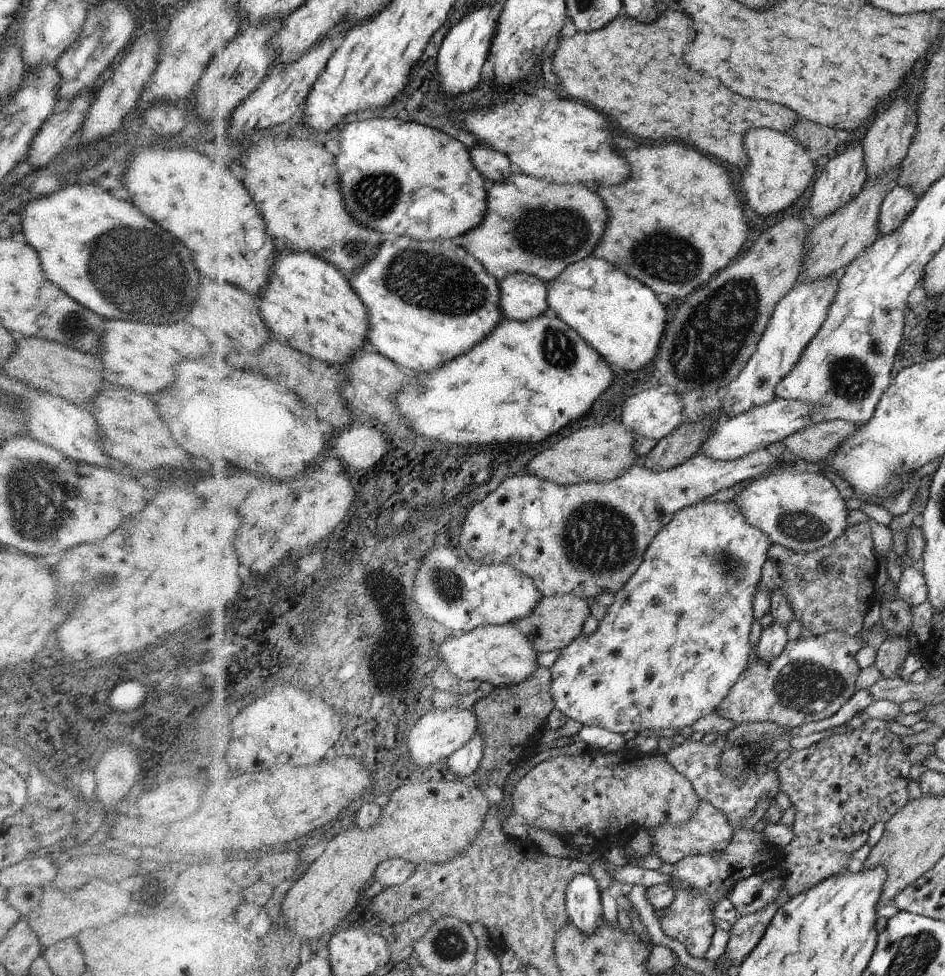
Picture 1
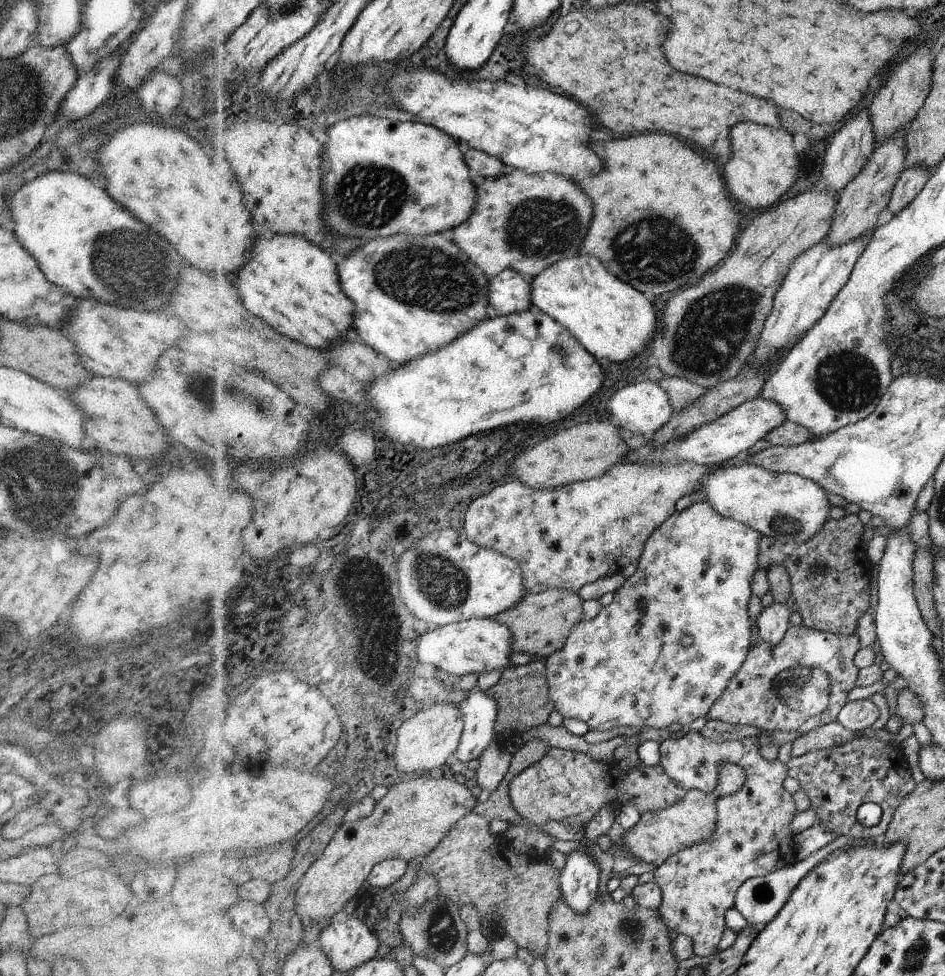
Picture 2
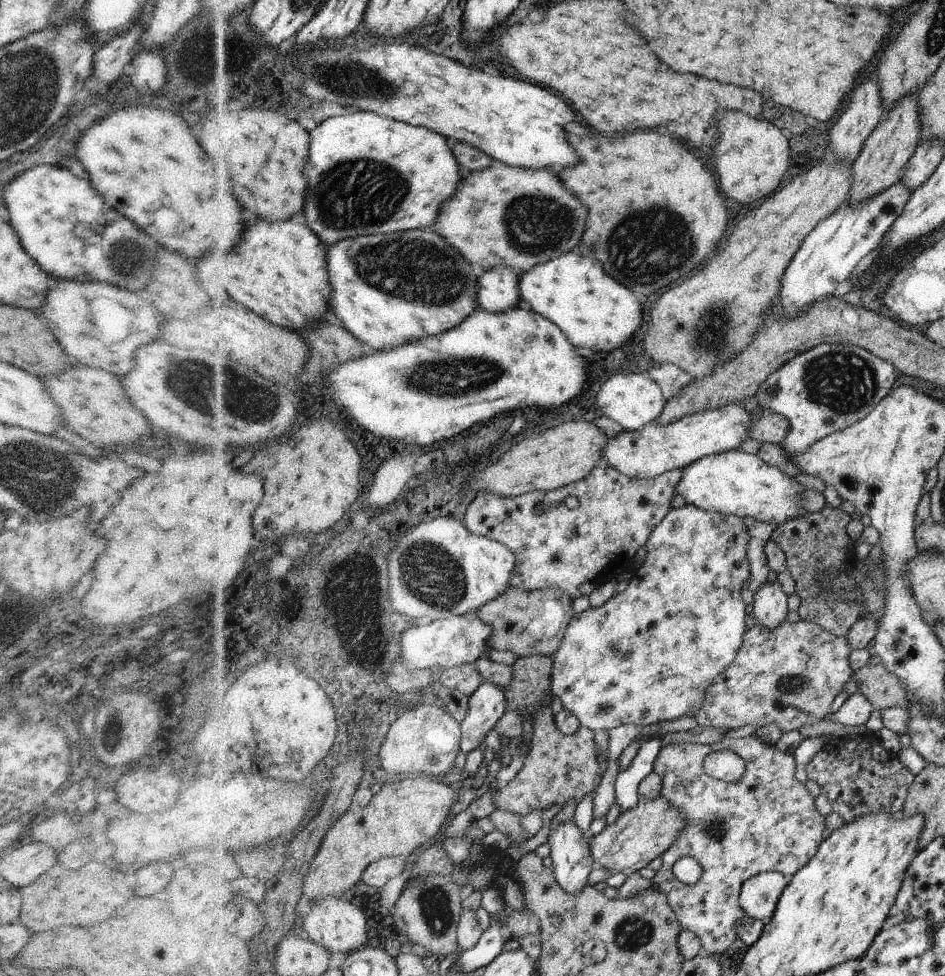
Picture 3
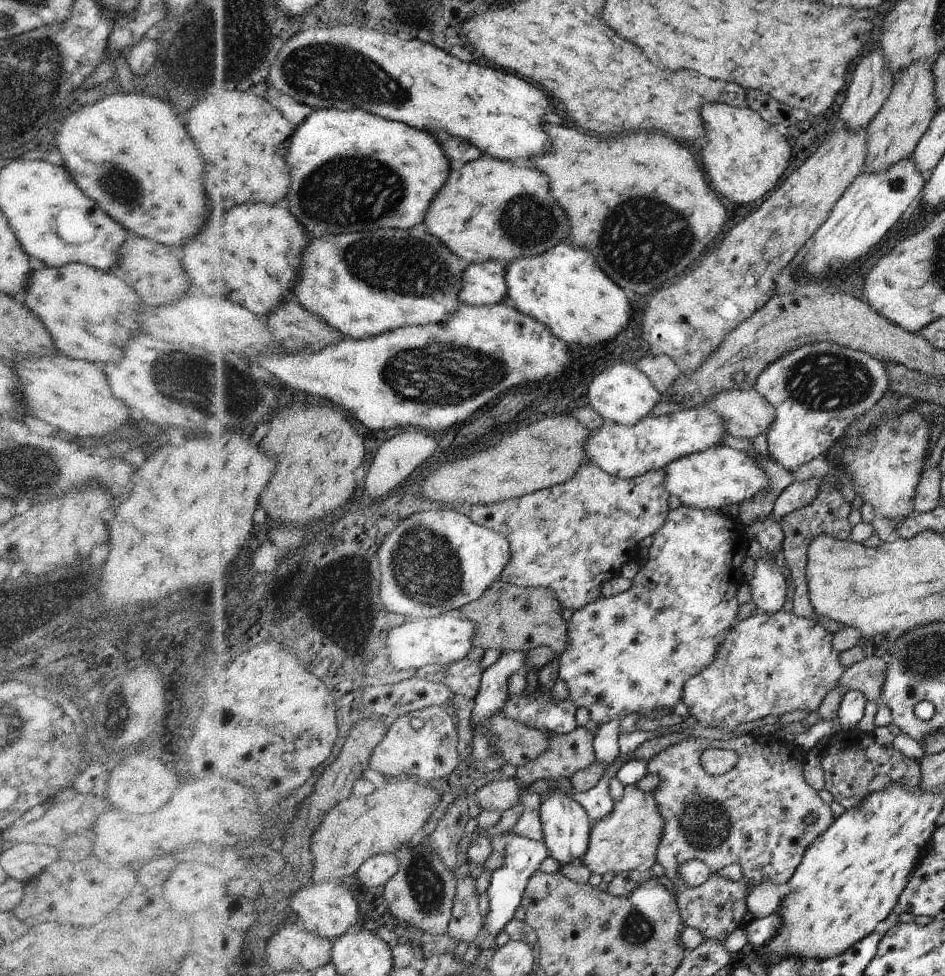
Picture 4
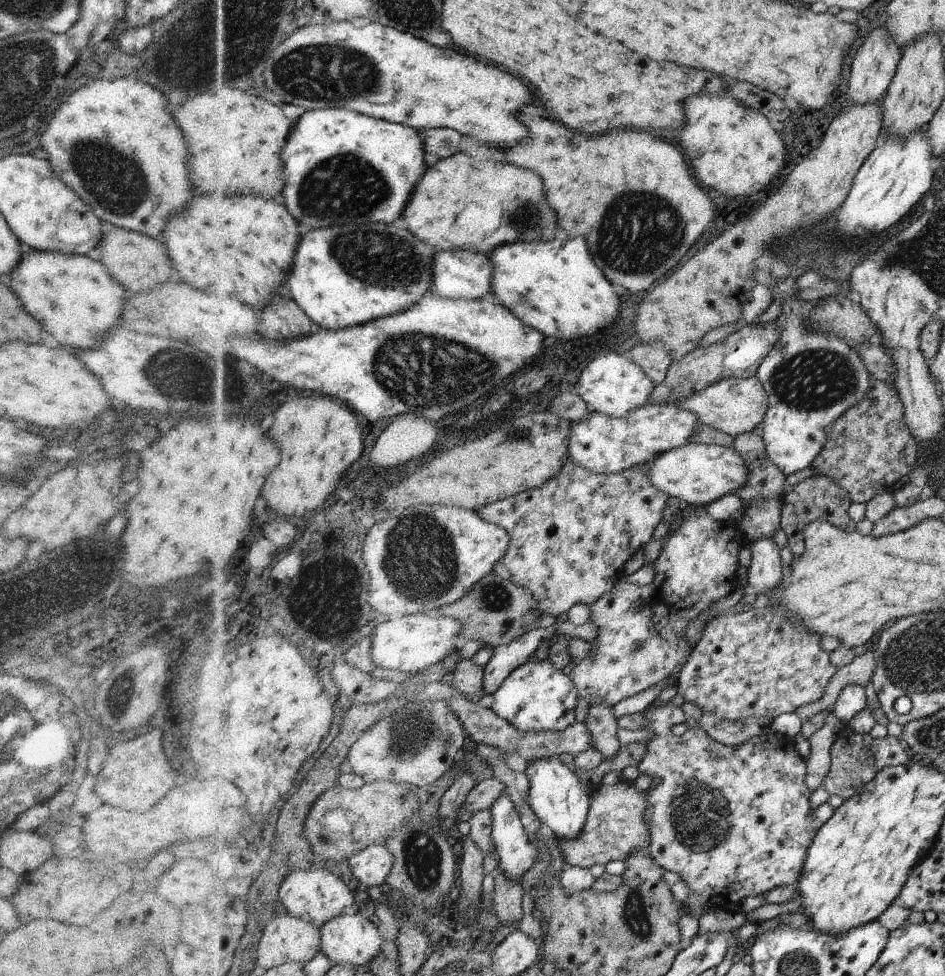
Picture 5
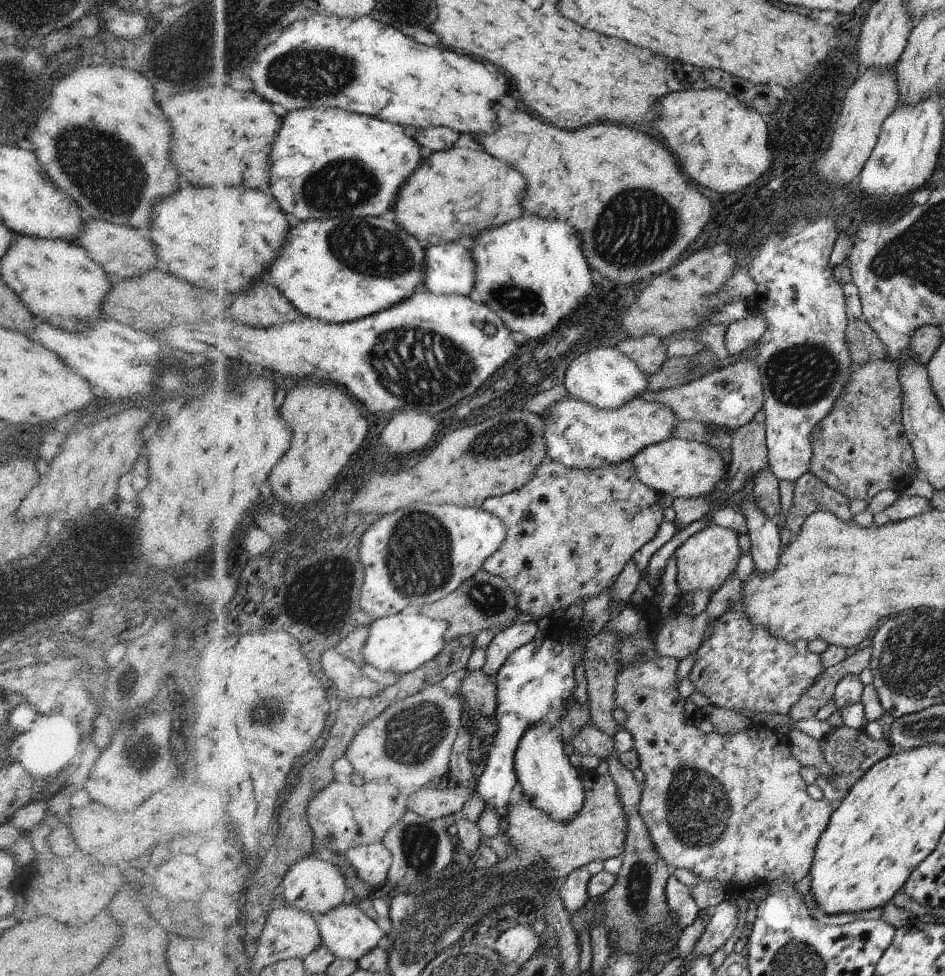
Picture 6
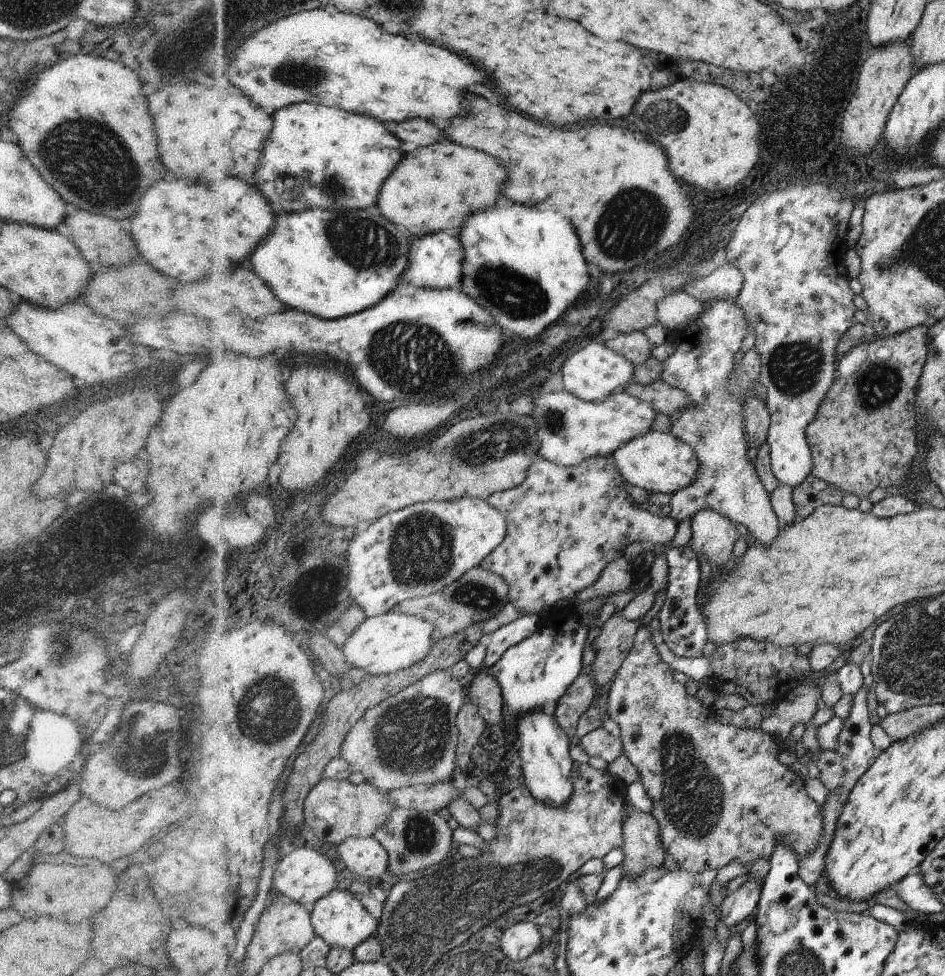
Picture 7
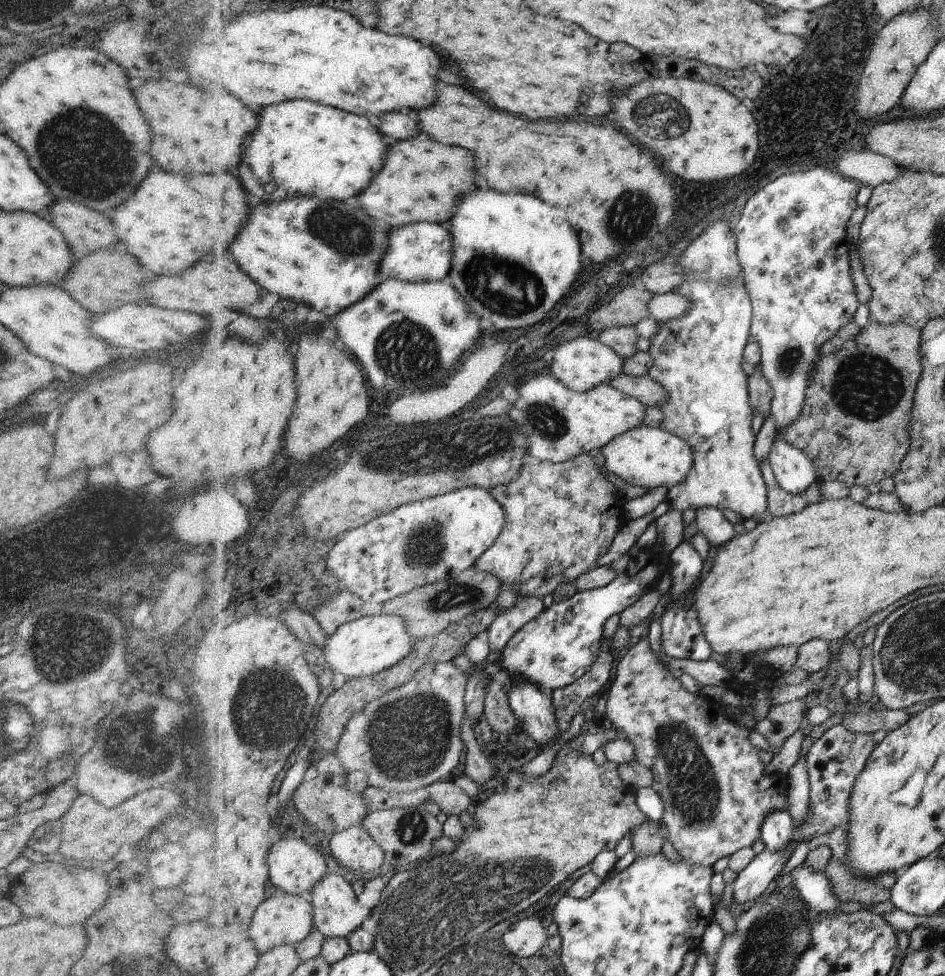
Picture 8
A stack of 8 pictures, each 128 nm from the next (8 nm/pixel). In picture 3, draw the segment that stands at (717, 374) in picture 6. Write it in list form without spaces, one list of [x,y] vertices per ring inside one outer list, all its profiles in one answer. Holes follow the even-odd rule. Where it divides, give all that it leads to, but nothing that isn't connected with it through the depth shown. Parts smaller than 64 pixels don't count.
[[[748,398],[734,404],[741,404],[746,411],[753,411],[753,426],[748,432],[752,439],[761,443],[765,441],[780,444],[788,436],[790,430],[788,420],[769,408],[763,408],[756,398]]]

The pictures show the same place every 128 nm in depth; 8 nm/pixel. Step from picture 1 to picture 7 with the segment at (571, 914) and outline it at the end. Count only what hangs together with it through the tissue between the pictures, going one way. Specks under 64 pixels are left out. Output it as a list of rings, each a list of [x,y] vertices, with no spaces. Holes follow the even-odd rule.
[[[533,712],[522,714],[518,718],[516,738],[520,739],[519,758],[521,759],[522,782],[534,795],[534,798],[545,802],[548,806],[564,806],[572,794],[572,766],[573,758],[570,758],[570,741],[568,735],[554,716],[546,712]]]

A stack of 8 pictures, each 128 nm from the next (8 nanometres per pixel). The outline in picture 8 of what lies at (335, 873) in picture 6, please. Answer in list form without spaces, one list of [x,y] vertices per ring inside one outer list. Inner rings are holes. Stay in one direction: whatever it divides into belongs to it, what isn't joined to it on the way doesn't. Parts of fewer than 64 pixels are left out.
[[[287,833],[280,842],[275,843],[271,848],[270,856],[268,856],[271,882],[279,891],[310,897],[316,888],[316,884],[322,882],[326,876],[330,876],[324,855],[324,851],[320,847],[310,846],[301,838],[300,834]]]

